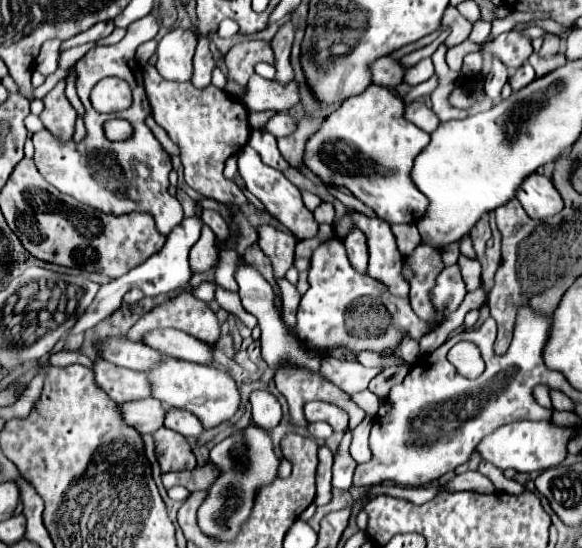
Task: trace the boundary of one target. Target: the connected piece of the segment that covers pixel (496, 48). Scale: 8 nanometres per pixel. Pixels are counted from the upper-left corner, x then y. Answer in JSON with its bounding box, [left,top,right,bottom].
[483,32,533,70]

